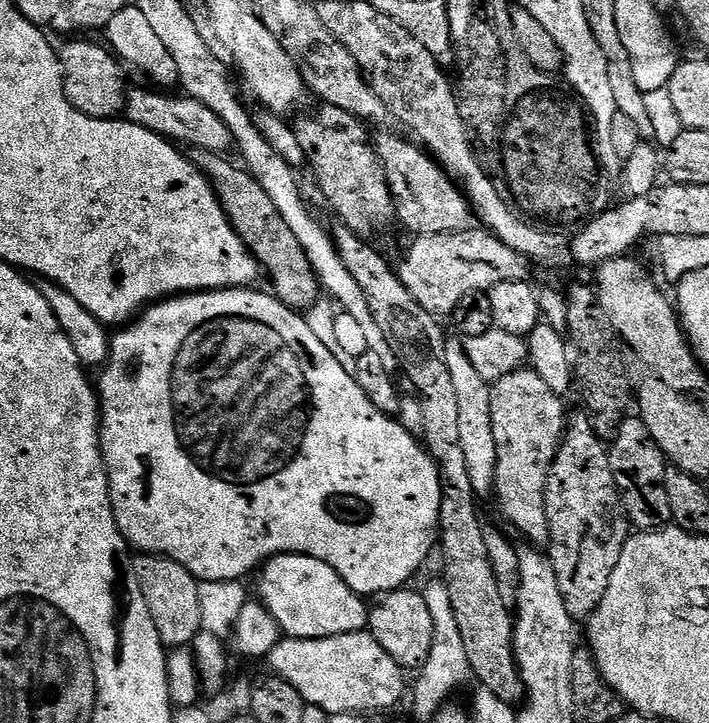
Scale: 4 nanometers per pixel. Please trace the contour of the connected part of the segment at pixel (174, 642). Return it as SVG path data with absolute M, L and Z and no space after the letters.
M137 555L131 561L130 571L138 582L138 590L142 590L142 598L146 598L146 610L154 618L154 630L158 630L165 649L188 648L202 631L201 599L198 598L201 581L186 566L178 566L178 562L165 556Z

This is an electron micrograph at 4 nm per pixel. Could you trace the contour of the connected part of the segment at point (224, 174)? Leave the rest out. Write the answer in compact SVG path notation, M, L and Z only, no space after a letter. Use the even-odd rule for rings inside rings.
M192 148L190 152L192 163L212 183L218 202L226 218L232 223L232 228L238 234L238 238L242 238L242 242L260 265L263 275L265 277L268 275L268 280L272 283L271 295L282 301L288 308L309 309L316 303L322 289L310 266L310 258L306 258L306 250L302 250L298 238L294 238L290 226L286 226L282 214L278 214L274 202L270 202L266 190L258 186L258 182L248 173L247 168L239 163L231 164L228 158L227 155L207 152L201 148Z

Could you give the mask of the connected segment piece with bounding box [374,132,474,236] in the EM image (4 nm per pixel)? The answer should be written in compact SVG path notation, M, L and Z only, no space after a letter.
M388 132L374 140L376 157L380 159L392 195L395 219L401 220L416 236L468 231L474 214L461 189L423 148L404 140Z

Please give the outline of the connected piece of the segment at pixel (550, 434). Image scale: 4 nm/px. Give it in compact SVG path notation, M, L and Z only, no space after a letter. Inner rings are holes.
M528 366L490 385L490 426L494 426L494 446L498 446L494 501L509 526L517 528L532 546L544 546L548 542L544 491L548 471L564 436L564 402Z

